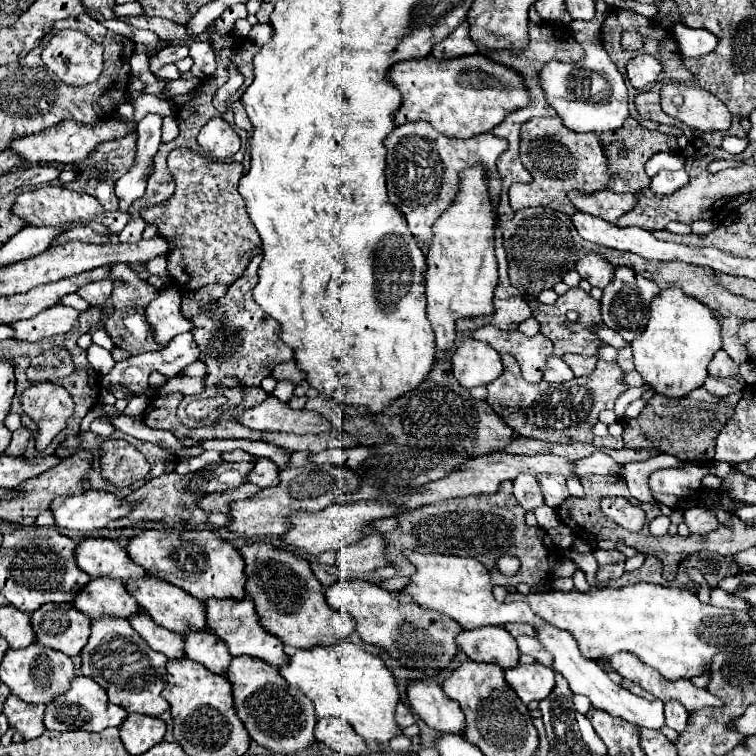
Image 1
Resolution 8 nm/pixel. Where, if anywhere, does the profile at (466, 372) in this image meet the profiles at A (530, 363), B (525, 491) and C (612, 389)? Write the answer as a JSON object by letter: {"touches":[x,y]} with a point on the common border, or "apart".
{"A":{"touches":[485,342]},"B":"apart","C":{"touches":[501,372]}}

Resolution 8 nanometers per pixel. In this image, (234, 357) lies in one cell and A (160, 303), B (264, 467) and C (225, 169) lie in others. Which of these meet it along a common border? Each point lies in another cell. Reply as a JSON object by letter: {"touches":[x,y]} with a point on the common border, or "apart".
{"A":{"touches":[193,326]},"B":"apart","C":{"touches":[246,267]}}

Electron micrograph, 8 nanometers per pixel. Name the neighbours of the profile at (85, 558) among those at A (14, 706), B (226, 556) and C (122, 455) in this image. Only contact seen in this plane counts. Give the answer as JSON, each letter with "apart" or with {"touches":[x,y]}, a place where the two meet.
{"A":"apart","B":{"touches":[133,560]},"C":"apart"}

